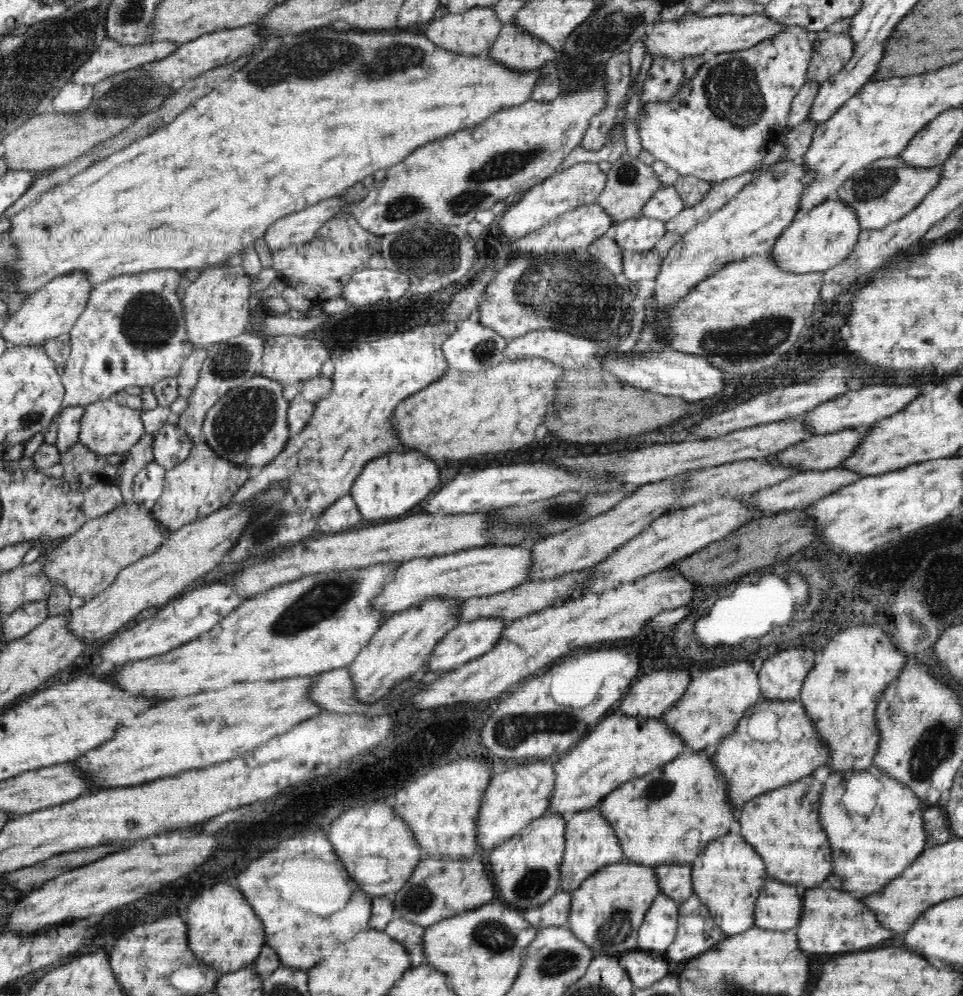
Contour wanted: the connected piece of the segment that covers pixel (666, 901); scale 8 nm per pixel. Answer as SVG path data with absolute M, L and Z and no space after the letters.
M658 893L638 930L637 949L664 954L676 938L678 908L674 899Z

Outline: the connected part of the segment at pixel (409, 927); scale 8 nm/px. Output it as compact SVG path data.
M394 916L384 928L384 932L404 945L408 954L410 954L410 958L412 958L414 966L424 962L424 952L422 952L424 930L424 927L398 916Z

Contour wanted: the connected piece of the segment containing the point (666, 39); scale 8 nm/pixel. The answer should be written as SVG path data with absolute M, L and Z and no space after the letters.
M722 14L708 16L708 18L694 18L688 20L668 20L654 24L652 34L644 38L646 54L652 58L669 58L682 60L692 56L705 56L706 58L723 52L736 52L742 49L753 48L772 36L778 36L784 30L784 25L768 19L766 14L752 14L752 16L736 16L736 14Z

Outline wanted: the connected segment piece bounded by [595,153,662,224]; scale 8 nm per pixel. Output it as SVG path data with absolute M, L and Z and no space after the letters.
M625 153L612 163L607 173L605 187L597 196L595 203L601 206L617 224L623 220L642 216L644 204L660 187L662 187L660 181L650 165L642 163L638 157L630 157Z

